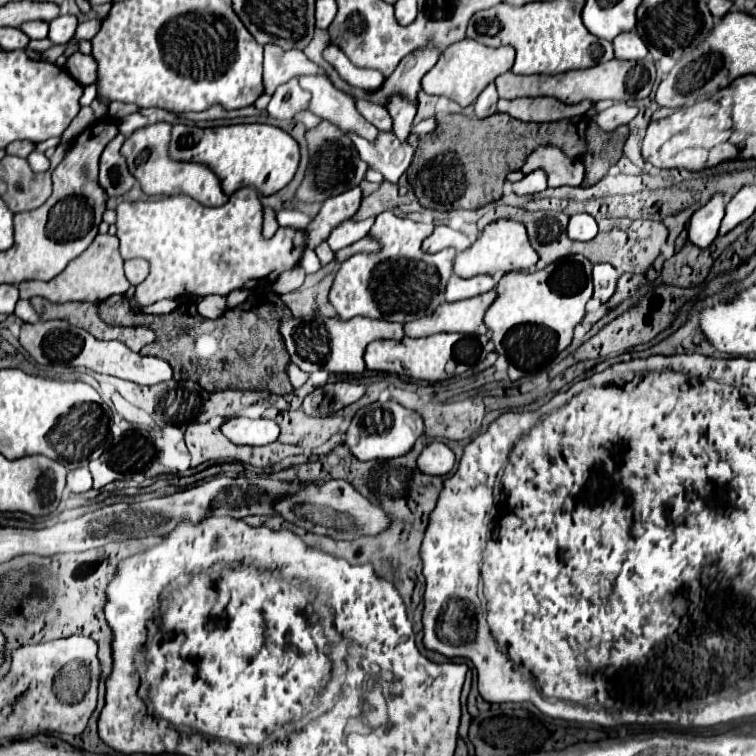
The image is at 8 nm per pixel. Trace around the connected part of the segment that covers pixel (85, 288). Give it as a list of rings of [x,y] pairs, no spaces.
[[[98,234],[94,238],[94,242],[78,256],[74,258],[66,270],[62,270],[62,274],[58,274],[56,278],[48,280],[48,282],[40,282],[40,280],[30,280],[30,282],[20,282],[18,284],[18,292],[22,300],[28,300],[32,296],[42,296],[50,302],[92,302],[92,304],[100,304],[102,300],[106,300],[112,294],[124,294],[126,292],[126,276],[124,276],[124,268],[122,268],[122,258],[118,252],[118,238],[116,236],[108,236],[108,234]]]

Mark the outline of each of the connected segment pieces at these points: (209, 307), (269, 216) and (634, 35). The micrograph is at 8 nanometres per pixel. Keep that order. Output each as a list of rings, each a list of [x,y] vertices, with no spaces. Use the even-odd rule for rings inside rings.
[[[212,294],[212,296],[206,296],[198,302],[198,312],[206,318],[220,318],[224,312],[228,310],[228,304],[226,304],[226,296],[218,296],[218,294]]]
[[[264,208],[264,236],[272,236],[278,230],[278,220],[276,212],[272,208]]]
[[[632,30],[632,32],[620,34],[618,38],[614,38],[614,52],[616,52],[616,58],[620,60],[642,60],[646,58],[648,48],[638,36],[638,32]]]

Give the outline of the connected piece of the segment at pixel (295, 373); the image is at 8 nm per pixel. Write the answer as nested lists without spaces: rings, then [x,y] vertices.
[[[288,364],[286,366],[286,374],[288,374],[288,378],[290,378],[290,384],[294,386],[294,388],[300,388],[304,382],[306,382],[306,378],[308,378],[308,374],[304,374],[296,364]]]

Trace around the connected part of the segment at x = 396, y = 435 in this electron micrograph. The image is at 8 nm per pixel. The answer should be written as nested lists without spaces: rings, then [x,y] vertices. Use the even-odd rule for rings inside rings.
[[[394,400],[388,402],[372,402],[364,408],[360,408],[350,422],[350,428],[346,430],[344,444],[358,460],[376,460],[376,458],[396,458],[406,454],[416,438],[424,432],[424,422],[414,410],[406,410]]]

